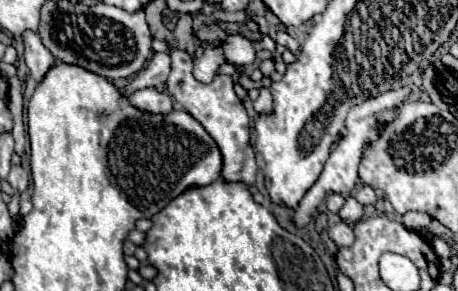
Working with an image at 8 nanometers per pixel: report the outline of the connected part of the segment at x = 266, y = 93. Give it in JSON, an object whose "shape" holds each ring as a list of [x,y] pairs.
{"shape":[[[266,87],[260,89],[260,97],[254,101],[254,109],[256,109],[256,113],[270,113],[272,111],[272,93],[270,93],[270,89],[266,89]]]}

